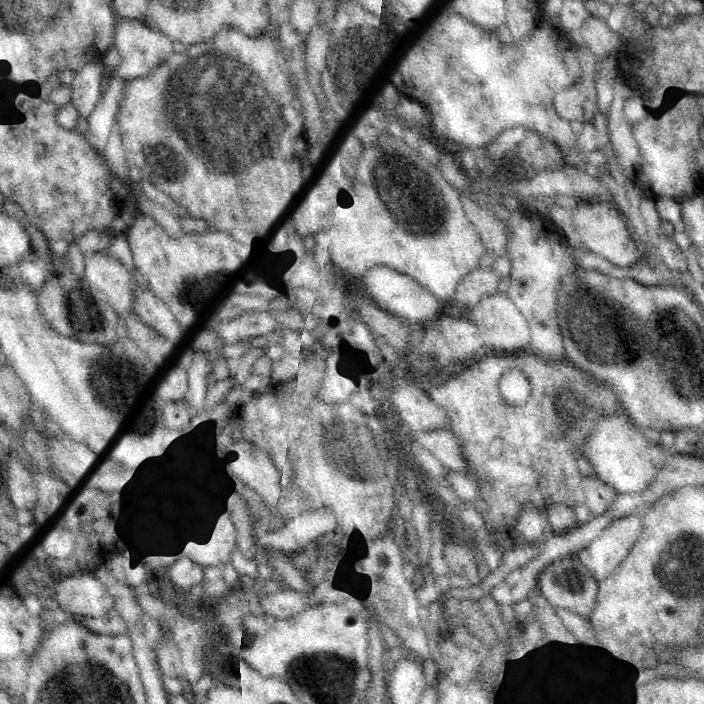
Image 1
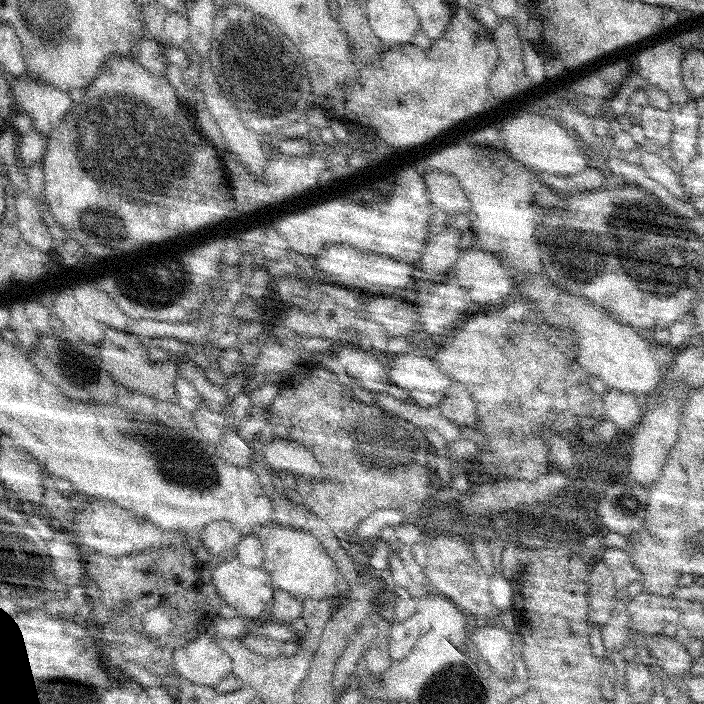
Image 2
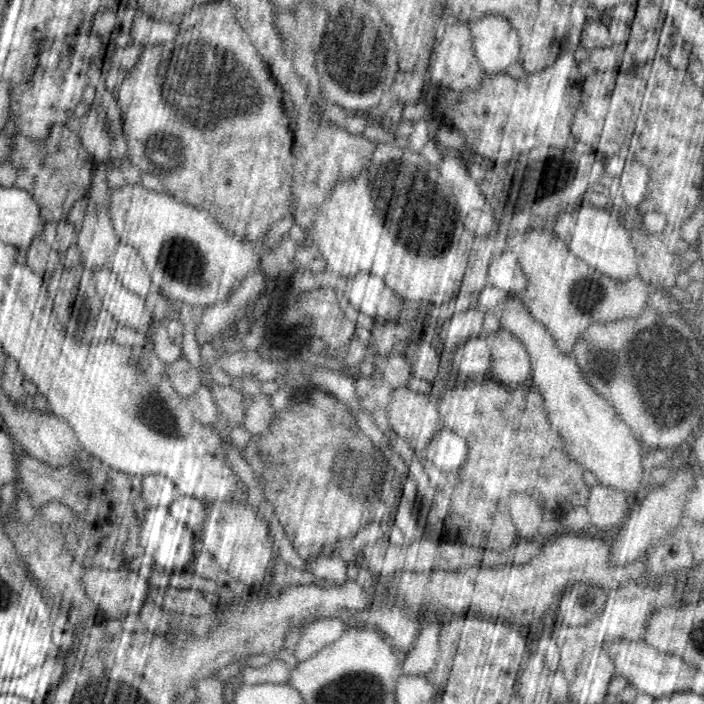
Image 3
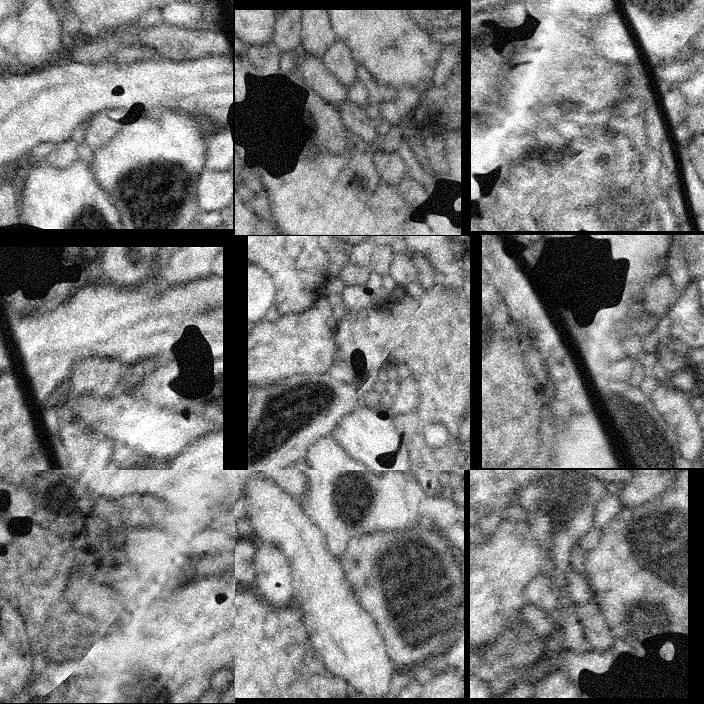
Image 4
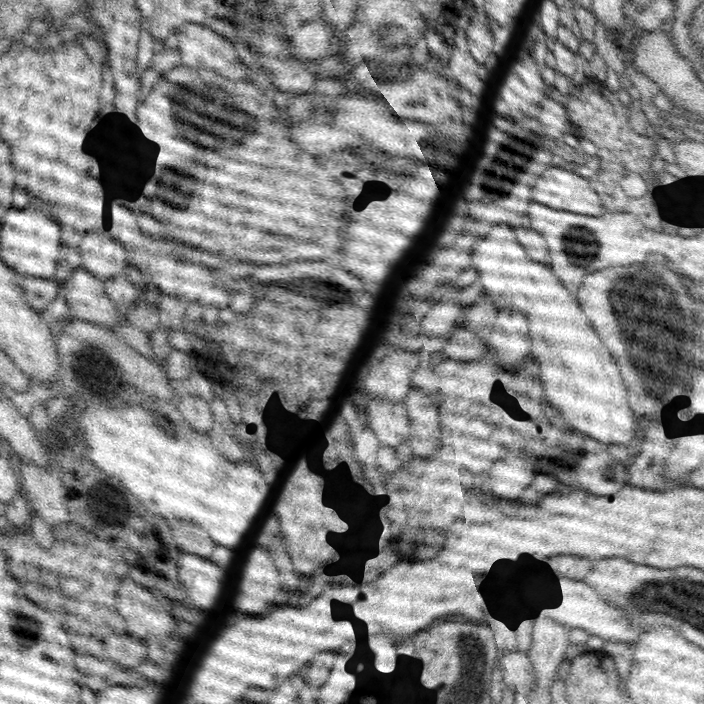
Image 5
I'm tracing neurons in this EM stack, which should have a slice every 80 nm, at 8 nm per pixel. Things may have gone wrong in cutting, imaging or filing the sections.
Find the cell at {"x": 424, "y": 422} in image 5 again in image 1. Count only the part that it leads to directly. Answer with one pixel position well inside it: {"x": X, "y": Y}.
{"x": 441, "y": 442}

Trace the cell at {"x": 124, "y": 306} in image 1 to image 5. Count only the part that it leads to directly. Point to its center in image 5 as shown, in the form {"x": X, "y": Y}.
{"x": 103, "y": 256}

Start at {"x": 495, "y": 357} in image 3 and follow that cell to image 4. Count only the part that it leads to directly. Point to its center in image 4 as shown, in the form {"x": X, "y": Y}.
{"x": 274, "y": 576}

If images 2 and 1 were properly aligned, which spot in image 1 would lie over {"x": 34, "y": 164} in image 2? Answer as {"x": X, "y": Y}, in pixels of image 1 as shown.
{"x": 121, "y": 99}

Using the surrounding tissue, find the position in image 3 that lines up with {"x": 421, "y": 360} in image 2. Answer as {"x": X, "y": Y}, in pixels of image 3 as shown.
{"x": 425, "y": 405}

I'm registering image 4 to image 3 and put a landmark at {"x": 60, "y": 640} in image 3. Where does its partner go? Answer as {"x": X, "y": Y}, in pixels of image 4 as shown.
{"x": 43, "y": 657}

